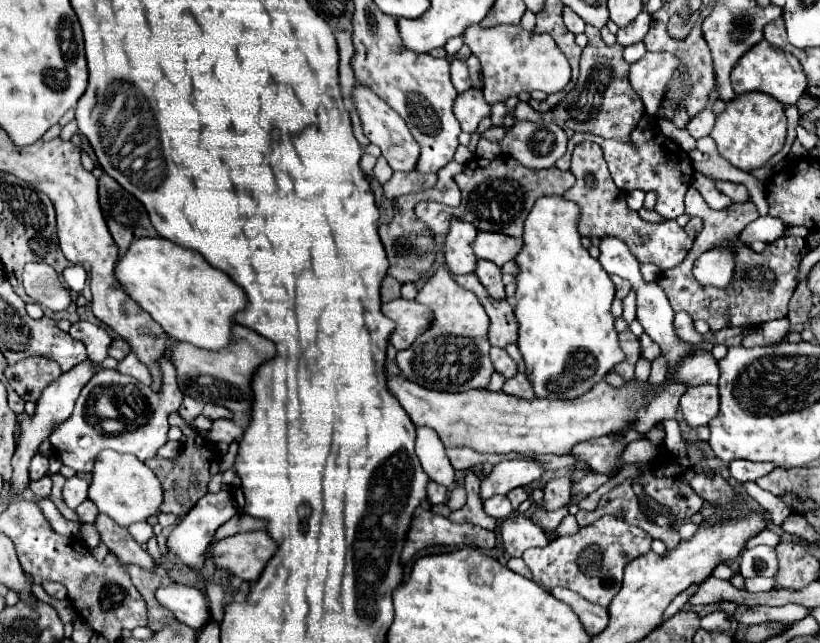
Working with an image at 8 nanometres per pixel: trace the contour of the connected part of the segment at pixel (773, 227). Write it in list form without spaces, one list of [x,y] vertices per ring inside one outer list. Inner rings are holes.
[[[759,217],[759,219],[755,219],[753,223],[749,223],[747,227],[745,227],[745,231],[741,231],[741,235],[737,235],[737,241],[739,243],[745,243],[747,247],[751,245],[751,243],[755,243],[755,241],[763,241],[763,243],[773,243],[775,239],[779,239],[779,237],[783,237],[783,233],[785,233],[785,225],[779,221],[779,219],[775,219],[775,217]]]

